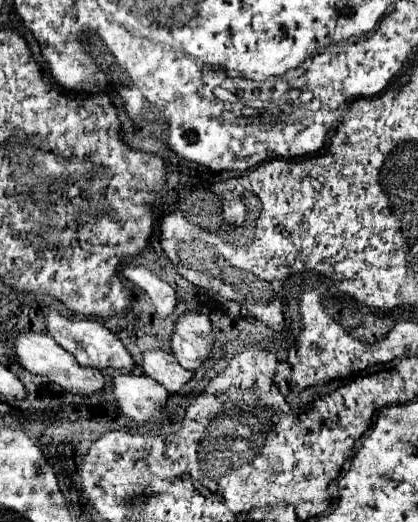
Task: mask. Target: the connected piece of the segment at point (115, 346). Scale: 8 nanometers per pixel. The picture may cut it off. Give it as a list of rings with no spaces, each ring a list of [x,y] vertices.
[[[44,306],[44,320],[46,320],[46,328],[48,334],[56,340],[58,346],[62,346],[66,352],[70,352],[76,362],[84,368],[132,368],[132,356],[126,352],[126,348],[122,346],[122,342],[118,340],[116,334],[112,334],[102,322],[98,320],[88,320],[82,318],[80,322],[60,314],[56,308],[52,306]]]

